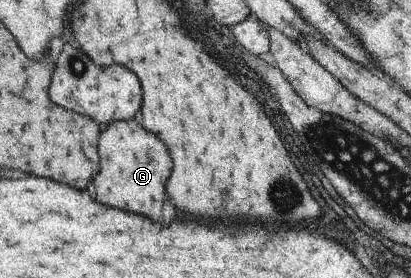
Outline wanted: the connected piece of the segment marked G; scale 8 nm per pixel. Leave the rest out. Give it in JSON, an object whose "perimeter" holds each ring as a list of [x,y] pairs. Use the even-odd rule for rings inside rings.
{"perimeter":[[[136,119],[114,121],[100,133],[98,150],[100,173],[92,181],[96,201],[142,213],[146,217],[156,217],[156,221],[160,221],[166,201],[166,181],[172,171],[172,157],[162,139],[146,131]]]}

